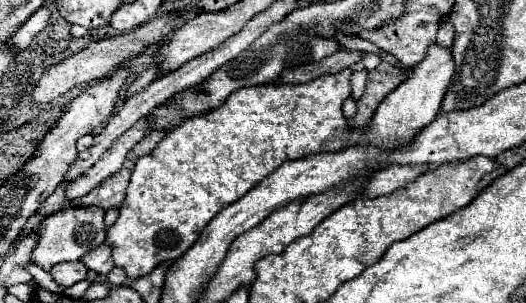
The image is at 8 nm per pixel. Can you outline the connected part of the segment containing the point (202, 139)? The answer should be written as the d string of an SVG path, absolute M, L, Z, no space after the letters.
M350 68L337 74L323 74L307 84L263 84L239 88L229 94L223 106L201 116L185 120L183 126L167 132L157 148L135 162L127 196L121 202L115 224L107 230L107 244L113 248L115 266L123 268L129 278L141 278L155 264L181 258L203 228L225 206L243 198L257 182L275 172L285 158L295 160L317 152L341 150L349 134L349 122L341 112L343 100L351 94Z

